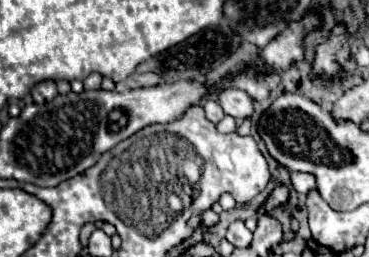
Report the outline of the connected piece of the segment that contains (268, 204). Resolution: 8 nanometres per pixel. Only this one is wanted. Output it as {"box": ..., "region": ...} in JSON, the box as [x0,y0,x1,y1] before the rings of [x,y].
{"box":[261,185,289,213],"region":[[[281,185],[281,187],[275,187],[275,189],[273,189],[273,193],[269,195],[269,199],[263,203],[261,211],[265,213],[265,211],[269,211],[269,209],[283,207],[283,205],[287,203],[287,197],[289,197],[289,189],[287,189],[285,185]]]}

